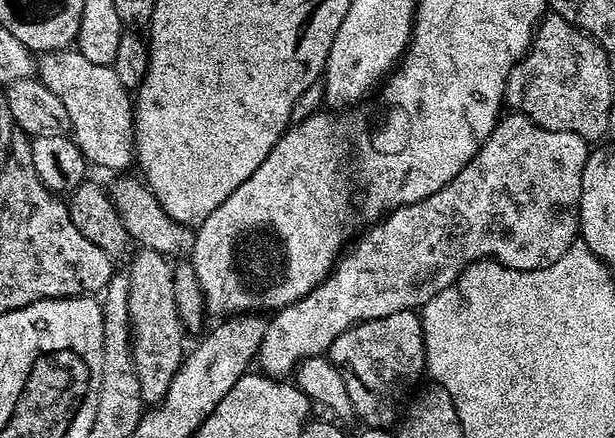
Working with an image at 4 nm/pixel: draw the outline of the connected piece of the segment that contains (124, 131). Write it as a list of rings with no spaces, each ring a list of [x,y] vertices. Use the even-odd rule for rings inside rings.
[[[62,50],[59,52],[42,52],[36,57],[35,60],[35,72],[39,77],[42,84],[47,86],[47,90],[51,90],[51,94],[55,94],[55,98],[59,98],[59,102],[63,102],[63,110],[67,110],[67,124],[68,127],[73,127],[71,131],[71,139],[77,144],[77,149],[83,153],[86,161],[90,165],[97,168],[107,168],[114,173],[121,174],[126,171],[125,168],[130,163],[131,165],[135,160],[135,149],[133,147],[133,106],[134,101],[131,99],[131,92],[123,86],[123,83],[119,80],[118,74],[113,66],[96,65],[94,62],[89,62],[87,58],[83,56],[78,50]]]

